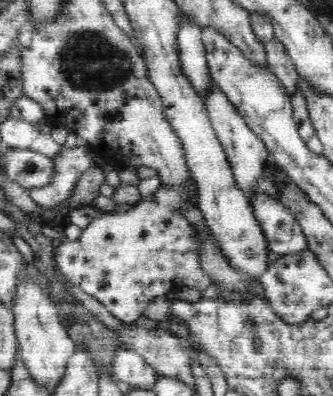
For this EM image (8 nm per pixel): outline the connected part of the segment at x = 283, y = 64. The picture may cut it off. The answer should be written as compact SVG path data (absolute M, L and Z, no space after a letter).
M273 39L265 45L267 52L267 67L281 82L288 96L291 98L298 90L299 73L292 64L291 57L288 56L287 49L279 44L279 40Z

